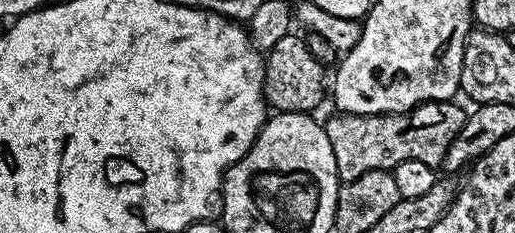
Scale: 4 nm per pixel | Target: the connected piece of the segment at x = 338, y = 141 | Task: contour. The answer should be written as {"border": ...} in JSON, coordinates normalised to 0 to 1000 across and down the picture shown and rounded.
{"border":[[[885,433],[821,438],[781,489],[664,489],[629,511],[635,601],[650,648],[650,721],[662,781],[680,781],[705,738],[761,734],[783,687],[821,687],[821,704],[849,721],[864,678],[876,601],[899,549],[905,476],[885,455]]]}

